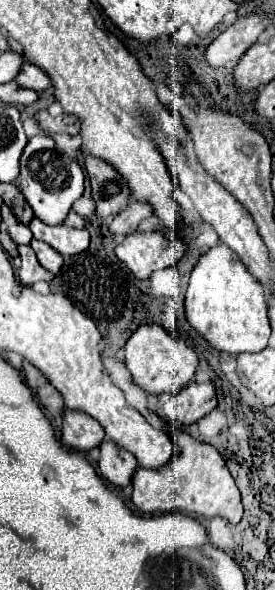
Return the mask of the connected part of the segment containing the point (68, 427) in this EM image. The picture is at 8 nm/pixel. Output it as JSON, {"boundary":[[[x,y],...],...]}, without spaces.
{"boundary":[[[64,409],[62,421],[62,443],[76,451],[90,451],[104,439],[104,429],[94,417],[84,411]]]}

